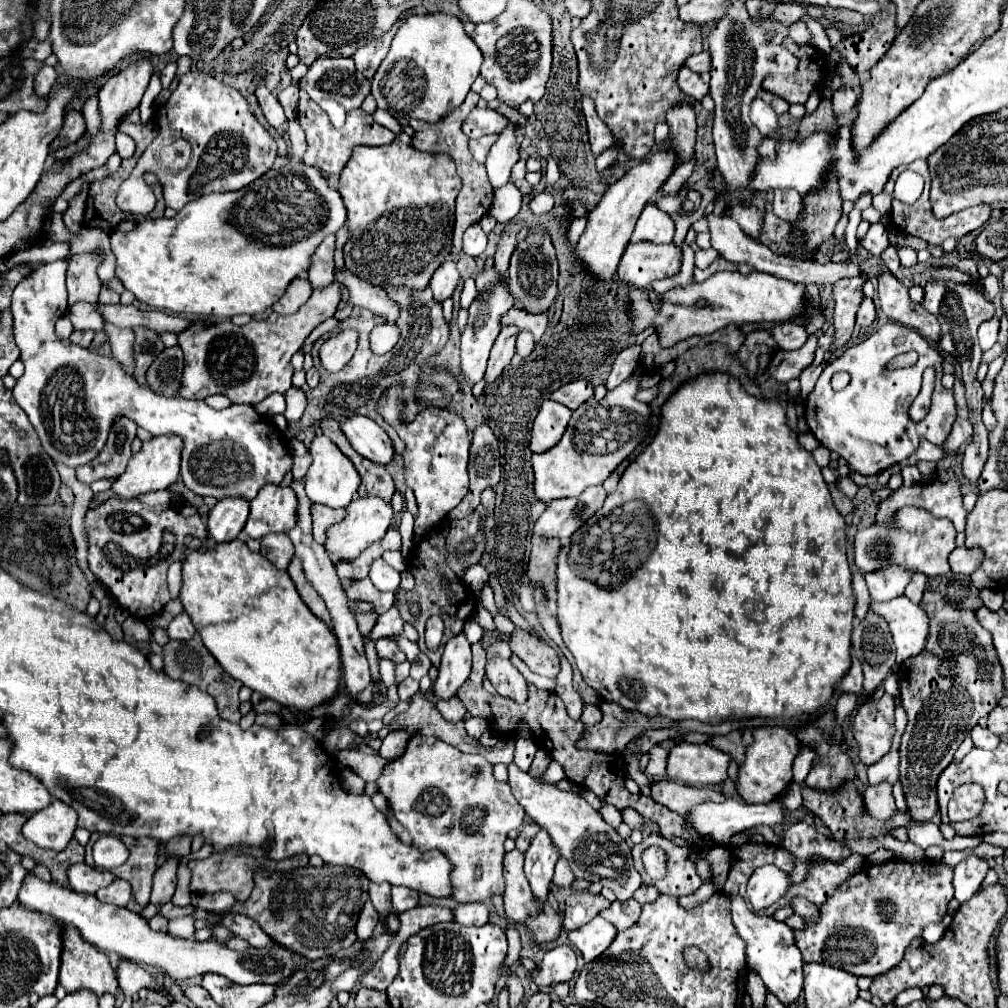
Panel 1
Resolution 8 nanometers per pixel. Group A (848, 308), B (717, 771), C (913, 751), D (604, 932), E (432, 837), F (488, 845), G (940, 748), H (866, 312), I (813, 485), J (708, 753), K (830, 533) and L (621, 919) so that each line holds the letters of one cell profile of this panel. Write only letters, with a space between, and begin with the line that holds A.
A
B J
C G
D
E F
H
I K
L

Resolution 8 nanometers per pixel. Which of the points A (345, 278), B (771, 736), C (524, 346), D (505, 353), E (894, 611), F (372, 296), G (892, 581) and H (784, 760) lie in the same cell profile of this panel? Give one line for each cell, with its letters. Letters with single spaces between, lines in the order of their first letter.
A F
B H
C
D
E
G

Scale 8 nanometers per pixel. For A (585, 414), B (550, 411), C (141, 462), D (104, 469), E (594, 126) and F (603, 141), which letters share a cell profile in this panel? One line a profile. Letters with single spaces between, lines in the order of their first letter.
A
B
C
D
E F

